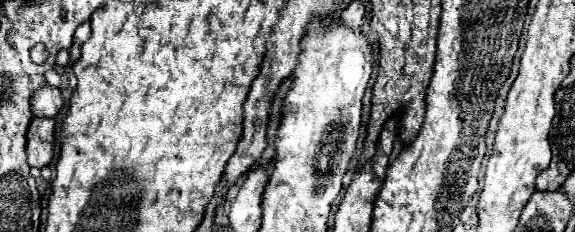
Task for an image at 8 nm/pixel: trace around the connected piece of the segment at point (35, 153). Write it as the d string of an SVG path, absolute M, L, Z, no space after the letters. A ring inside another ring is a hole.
M34 117L32 125L28 127L28 165L30 167L44 167L52 161L54 153L54 119Z

